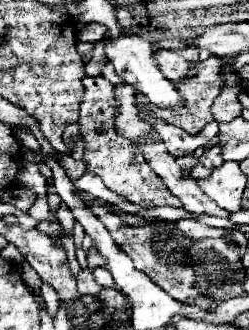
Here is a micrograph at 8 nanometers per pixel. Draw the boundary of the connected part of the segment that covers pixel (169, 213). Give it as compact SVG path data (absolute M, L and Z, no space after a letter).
M161 206L157 208L155 220L157 222L175 222L179 218L189 218L189 212L183 208L171 208L171 206Z

